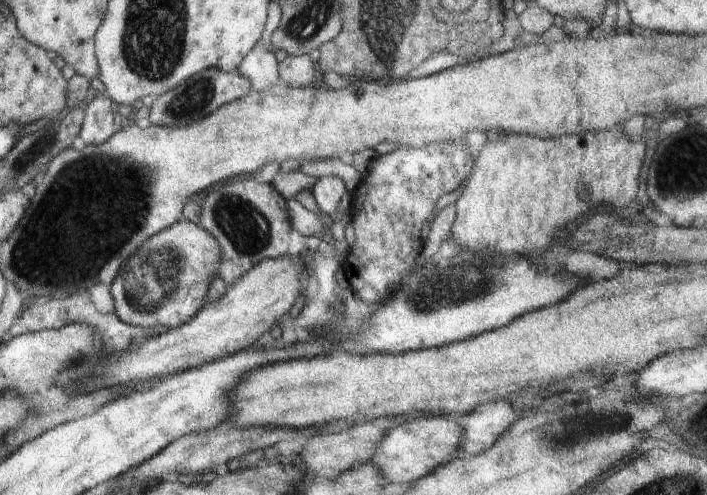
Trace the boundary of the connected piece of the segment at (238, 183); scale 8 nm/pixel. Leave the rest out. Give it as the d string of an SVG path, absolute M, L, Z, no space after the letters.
M259 175L251 180L246 178L246 180L236 180L235 182L218 183L218 186L210 188L208 196L203 200L198 225L212 234L217 240L217 244L220 243L223 257L218 269L218 276L227 284L227 288L234 286L234 283L237 283L261 260L275 259L286 254L290 232L293 229L287 201L272 185L262 184Z

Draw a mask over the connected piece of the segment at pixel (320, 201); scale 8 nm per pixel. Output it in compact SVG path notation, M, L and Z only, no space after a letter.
M320 177L311 191L323 215L331 217L336 222L345 219L345 215L340 215L338 209L338 204L347 191L346 185L340 178Z

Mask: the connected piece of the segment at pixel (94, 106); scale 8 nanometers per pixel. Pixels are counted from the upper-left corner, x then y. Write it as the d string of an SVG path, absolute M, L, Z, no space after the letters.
M106 90L97 94L97 98L88 104L79 132L84 144L102 144L118 130L114 127L114 107L114 102L106 94Z

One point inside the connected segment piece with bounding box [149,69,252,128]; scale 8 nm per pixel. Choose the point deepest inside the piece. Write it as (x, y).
(204, 93)

